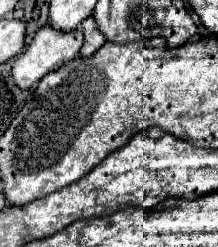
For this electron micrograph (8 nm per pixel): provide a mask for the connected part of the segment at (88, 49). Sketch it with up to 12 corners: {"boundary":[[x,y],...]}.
{"boundary":[[94,17],[80,25],[84,31],[84,45],[80,57],[92,55],[106,37],[98,29]]}

